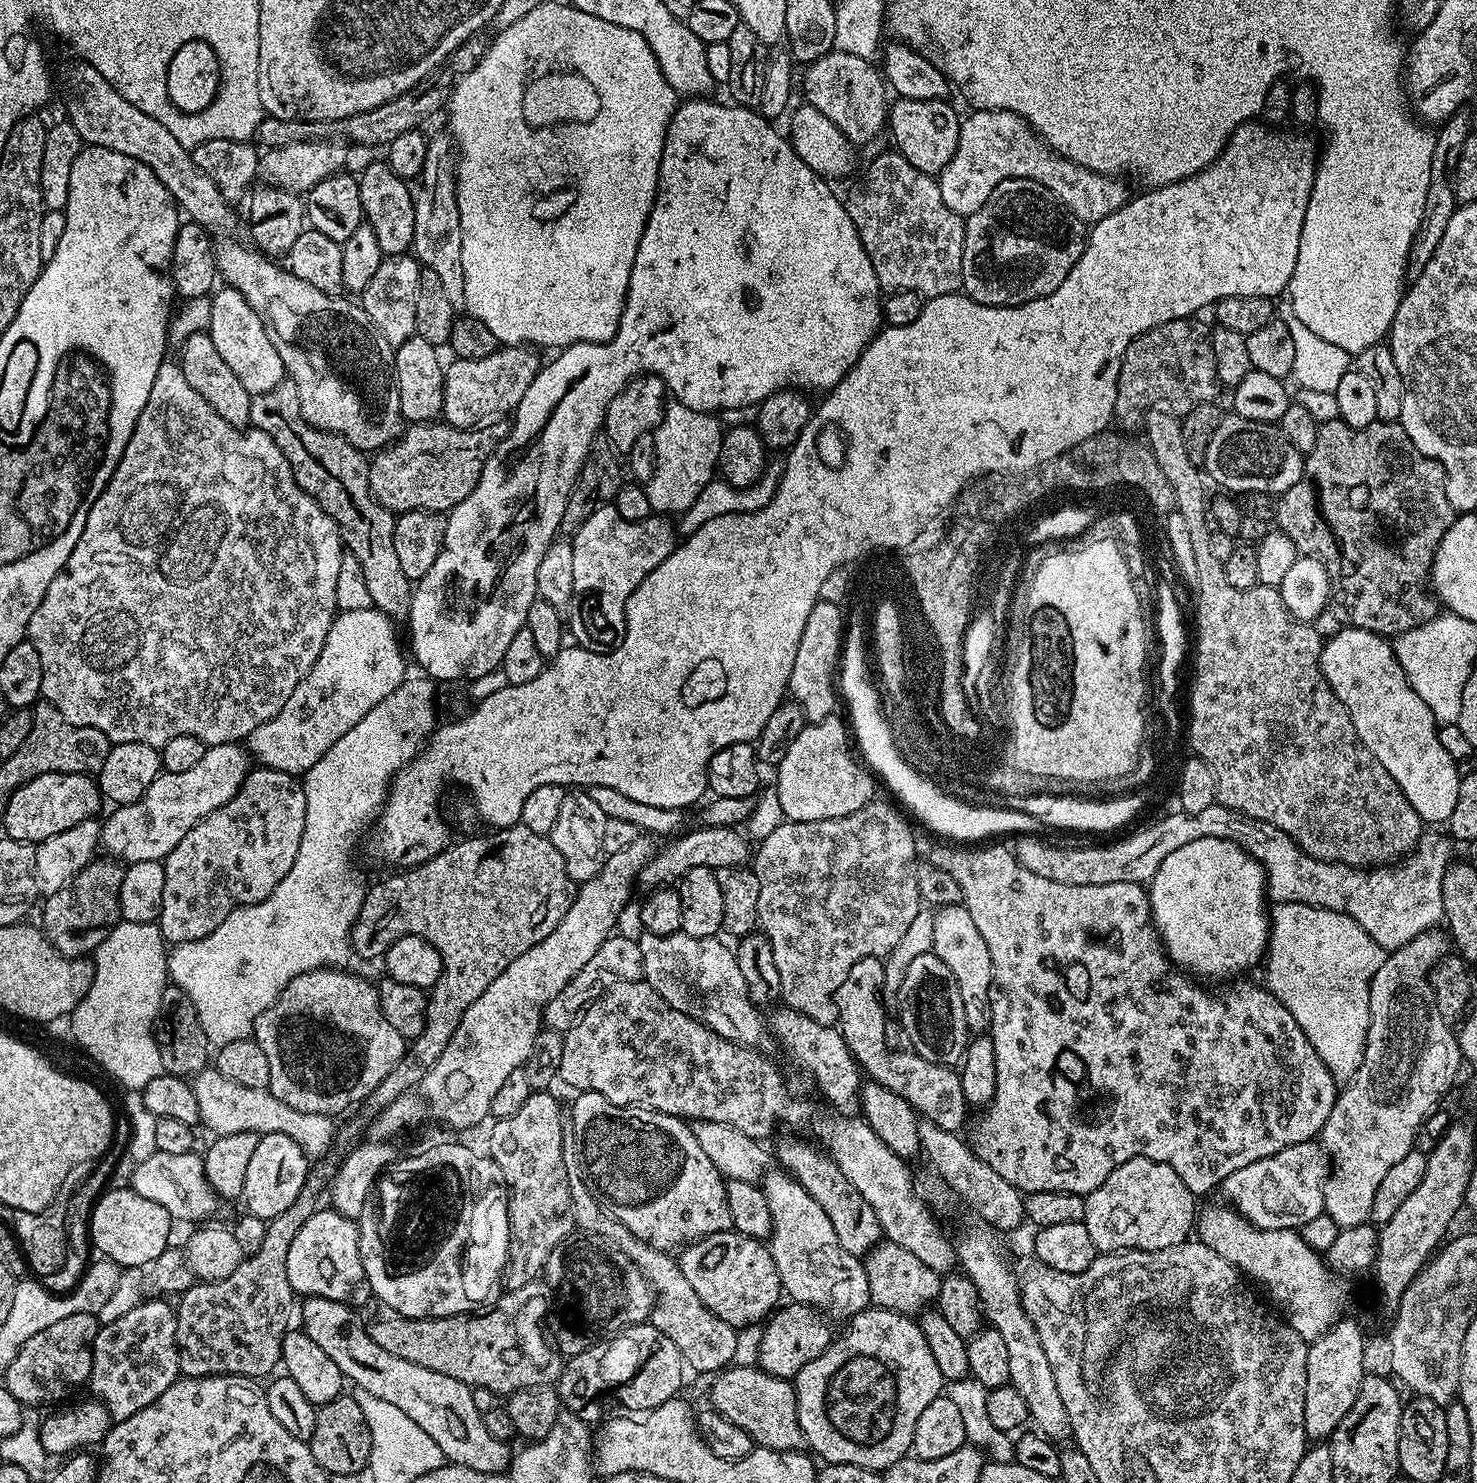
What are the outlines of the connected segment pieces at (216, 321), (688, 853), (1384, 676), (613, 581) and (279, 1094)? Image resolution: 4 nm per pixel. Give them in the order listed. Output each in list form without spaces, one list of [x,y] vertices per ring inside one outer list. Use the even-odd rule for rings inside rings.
[[[224,286],[211,297],[212,309],[210,322],[206,329],[209,338],[214,342],[218,354],[234,370],[238,382],[246,386],[251,396],[266,394],[266,390],[274,390],[280,381],[285,379],[286,373],[282,358],[278,358],[278,350],[274,346],[272,337],[266,327],[266,321],[258,311],[257,305],[246,302],[238,290]]]
[[[699,827],[693,832],[685,831],[676,838],[678,840],[673,839],[670,842],[673,844],[668,845],[661,852],[659,849],[653,854],[650,862],[640,871],[639,883],[645,884],[645,889],[655,890],[675,885],[686,873],[694,870],[694,866],[706,866],[715,870],[717,868],[743,868],[749,863],[748,840],[740,833],[740,830],[736,828]]]
[[[1341,627],[1323,641],[1320,669],[1334,694],[1346,706],[1360,741],[1386,766],[1402,794],[1428,826],[1443,825],[1458,802],[1456,760],[1438,742],[1438,725],[1430,706],[1414,694],[1396,657],[1395,647],[1377,632]]]
[[[615,503],[604,504],[590,518],[586,518],[575,532],[570,543],[574,556],[574,590],[571,607],[576,608],[576,621],[570,632],[589,650],[611,650],[624,640],[626,630],[626,602],[634,590],[670,554],[678,543],[678,532],[673,521],[660,514],[644,520],[630,522],[618,514]]]
[[[315,968],[306,974],[298,974],[274,1002],[262,1014],[258,1014],[252,1036],[266,1050],[270,1061],[270,1082],[268,1091],[286,1106],[302,1110],[302,1114],[322,1114],[335,1117],[351,1104],[367,1101],[378,1082],[398,1066],[406,1051],[406,1041],[386,1018],[380,1009],[380,993],[375,983],[363,980],[352,972],[340,968]]]

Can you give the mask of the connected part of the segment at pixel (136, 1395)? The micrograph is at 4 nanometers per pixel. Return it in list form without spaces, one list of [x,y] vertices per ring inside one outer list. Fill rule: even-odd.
[[[162,1298],[145,1299],[118,1320],[101,1325],[92,1347],[88,1388],[104,1405],[113,1423],[125,1421],[154,1403],[180,1378],[176,1338],[176,1311]]]

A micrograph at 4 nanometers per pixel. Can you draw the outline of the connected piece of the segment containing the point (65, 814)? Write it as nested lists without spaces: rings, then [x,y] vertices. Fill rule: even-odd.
[[[83,772],[42,774],[14,790],[8,799],[2,824],[8,831],[5,832],[7,839],[22,840],[35,846],[46,838],[54,838],[54,834],[62,834],[62,830],[70,830],[70,826],[78,826],[78,822],[93,819],[100,804],[100,785],[91,775]]]

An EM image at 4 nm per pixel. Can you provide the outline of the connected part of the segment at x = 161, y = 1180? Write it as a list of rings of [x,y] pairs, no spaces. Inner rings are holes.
[[[193,1150],[187,1152],[186,1154],[162,1154],[161,1152],[156,1152],[150,1158],[139,1161],[135,1165],[136,1169],[132,1172],[132,1181],[130,1181],[130,1187],[132,1191],[142,1194],[142,1198],[150,1198],[150,1202],[158,1202],[158,1206],[162,1206],[172,1215],[173,1221],[180,1222],[180,1220],[200,1220],[196,1222],[204,1222],[207,1216],[212,1216],[216,1211],[219,1210],[220,1204],[222,1205],[221,1197],[217,1196],[216,1191],[210,1186],[210,1182],[206,1178],[204,1173],[204,1158],[199,1151]]]

